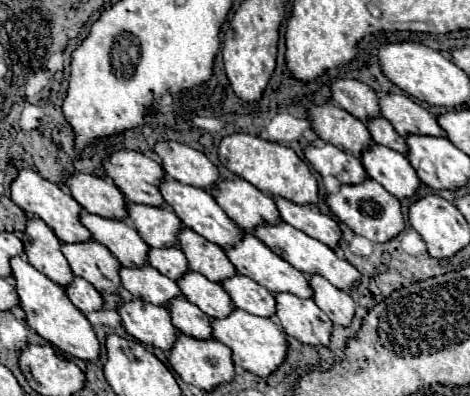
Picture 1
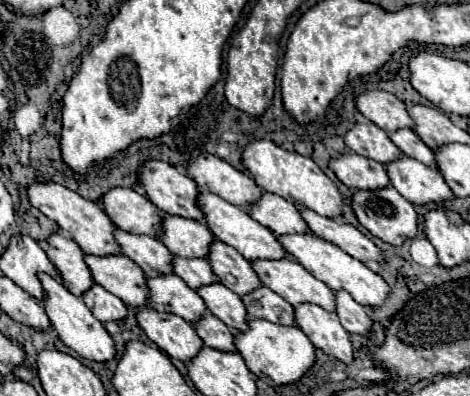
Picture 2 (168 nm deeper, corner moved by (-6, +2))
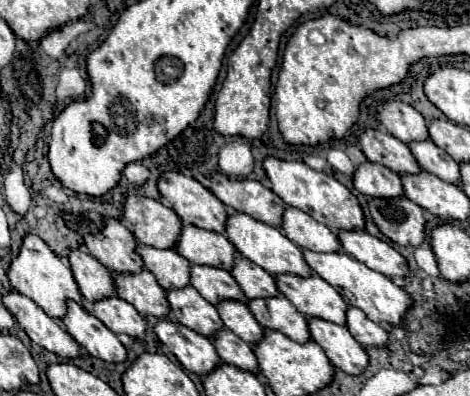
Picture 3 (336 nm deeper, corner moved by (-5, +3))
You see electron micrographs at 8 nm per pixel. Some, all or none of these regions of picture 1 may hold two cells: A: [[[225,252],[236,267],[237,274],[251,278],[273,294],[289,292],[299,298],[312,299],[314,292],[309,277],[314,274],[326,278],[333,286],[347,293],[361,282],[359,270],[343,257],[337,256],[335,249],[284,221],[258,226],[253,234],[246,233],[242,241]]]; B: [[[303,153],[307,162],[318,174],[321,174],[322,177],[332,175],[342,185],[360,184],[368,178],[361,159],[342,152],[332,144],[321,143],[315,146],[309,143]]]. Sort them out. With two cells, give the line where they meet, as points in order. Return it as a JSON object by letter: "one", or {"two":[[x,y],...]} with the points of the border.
{"A":{"two":[[253,235],[281,257],[308,277]]},"B":"one"}

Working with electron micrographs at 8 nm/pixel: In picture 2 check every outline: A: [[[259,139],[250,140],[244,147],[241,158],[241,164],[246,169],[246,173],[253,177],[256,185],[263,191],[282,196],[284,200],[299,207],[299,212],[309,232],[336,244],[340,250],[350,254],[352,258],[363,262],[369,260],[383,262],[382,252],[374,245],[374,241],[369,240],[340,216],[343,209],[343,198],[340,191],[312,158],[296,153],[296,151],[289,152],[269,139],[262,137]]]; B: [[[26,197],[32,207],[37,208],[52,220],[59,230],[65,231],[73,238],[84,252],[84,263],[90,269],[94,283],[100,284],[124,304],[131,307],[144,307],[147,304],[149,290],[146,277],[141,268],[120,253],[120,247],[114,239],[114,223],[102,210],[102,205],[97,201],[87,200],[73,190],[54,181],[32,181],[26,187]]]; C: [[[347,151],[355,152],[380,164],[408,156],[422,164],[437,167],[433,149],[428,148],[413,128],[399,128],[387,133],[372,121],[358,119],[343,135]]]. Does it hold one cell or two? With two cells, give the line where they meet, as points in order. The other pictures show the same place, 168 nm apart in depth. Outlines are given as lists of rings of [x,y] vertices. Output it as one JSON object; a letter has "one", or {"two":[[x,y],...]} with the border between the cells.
{"A":{"two":[[299,207],[309,207],[321,215],[339,216]]},"B":{"two":[[119,253],[105,255],[87,253],[85,255]]},"C":{"two":[[388,133],[387,137],[403,154]]}}

